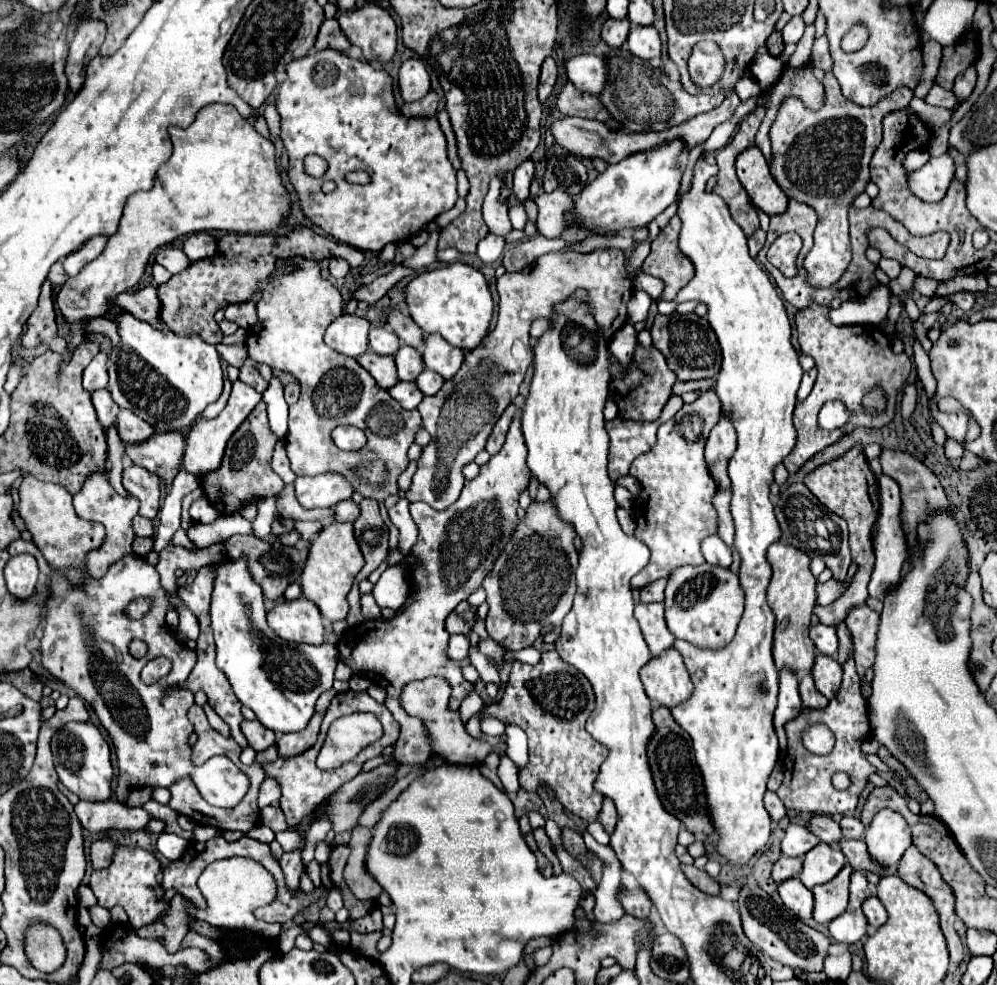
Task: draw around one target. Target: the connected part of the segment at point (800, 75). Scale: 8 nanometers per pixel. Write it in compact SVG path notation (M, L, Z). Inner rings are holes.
M804 66L804 70L796 70L792 72L790 68L784 70L784 74L780 76L780 80L774 84L774 90L768 90L770 98L766 102L766 116L760 124L760 130L756 134L756 146L762 150L762 154L768 158L770 156L770 126L776 120L776 110L780 108L780 102L784 102L784 98L800 98L804 102L804 106L808 108L818 108L824 104L824 86L814 78L812 68Z

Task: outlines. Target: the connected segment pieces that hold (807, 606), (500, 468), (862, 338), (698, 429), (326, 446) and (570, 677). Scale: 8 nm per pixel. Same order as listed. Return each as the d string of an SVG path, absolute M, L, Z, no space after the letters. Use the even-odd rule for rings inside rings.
M776 542L768 548L768 562L772 564L772 580L768 586L768 606L772 608L774 616L776 616L776 630L774 630L774 662L776 668L788 668L792 672L800 672L800 670L810 670L814 666L814 642L808 636L810 630L810 620L812 620L812 610L816 606L816 578L810 572L810 558L806 554L802 554L800 550L786 546L782 542Z
M516 416L510 424L510 430L506 434L506 442L504 442L502 450L498 454L494 454L484 466L480 466L480 474L474 480L466 480L460 498L452 506L438 512L424 502L412 502L410 514L412 514L412 518L418 526L418 542L410 550L410 554L416 556L416 560L418 560L418 566L412 568L412 580L414 580L414 600L412 600L412 604L406 606L402 614L398 614L396 618L391 620L366 620L366 622L354 626L352 630L348 630L348 640L346 640L346 634L344 634L344 638L338 642L340 660L344 664L348 664L354 674L366 676L368 680L372 680L376 684L378 684L378 674L380 674L394 688L394 690L386 690L388 696L386 696L384 704L388 706L392 716L402 726L400 738L394 744L394 760L398 760L400 764L424 764L434 756L432 746L428 742L428 734L426 734L422 722L418 718L412 718L410 714L406 714L406 710L402 710L402 706L400 706L402 688L408 682L414 682L414 680L422 680L422 678L428 678L428 676L442 676L452 688L452 694L450 694L450 708L452 710L458 710L466 692L474 688L470 682L466 682L462 678L460 664L446 658L444 650L446 650L446 644L448 644L448 632L444 628L444 620L448 618L448 614L460 602L464 602L472 592L476 592L480 588L484 576L488 574L488 570L492 570L498 554L502 552L502 548L506 546L508 538L512 536L512 532L518 524L518 516L516 516L518 496L528 486L528 480L530 480L530 470L526 466L526 454L528 452L526 452L526 444L524 444L522 430L520 430L520 416Z
M812 304L806 310L800 310L796 314L796 328L798 328L798 342L800 350L816 360L818 378L804 402L796 404L794 410L794 426L798 432L798 442L794 450L786 456L784 466L790 474L796 474L806 460L810 460L814 454L822 452L826 446L838 442L842 436L850 434L856 428L882 428L892 422L894 418L894 406L898 390L904 386L904 380L910 374L910 358L906 352L894 354L892 350L892 338L880 328L880 326L834 326L828 320L828 310L824 306ZM880 384L888 396L888 408L882 416L870 416L864 414L862 408L862 396L872 388ZM828 400L842 400L848 410L852 412L850 424L846 424L840 430L828 432L818 426L818 412Z
M714 390L702 392L690 404L684 404L672 420L660 426L656 446L638 456L630 466L630 476L642 484L640 498L634 500L636 532L634 536L650 550L650 562L632 578L632 588L644 588L682 564L702 564L700 542L716 534L716 510L712 508L712 496L716 494L714 478L708 474L704 460L704 444L712 426L720 418L720 398Z
M288 258L276 264L298 262L302 270L282 276L262 292L262 300L256 304L258 324L248 330L246 346L252 360L268 364L272 370L290 372L302 386L300 398L290 406L290 422L286 436L286 452L296 476L316 476L334 470L342 476L354 478L354 490L366 498L386 500L398 492L396 478L408 466L408 448L414 442L414 434L422 428L418 410L402 410L396 400L372 382L368 370L360 368L354 358L340 356L324 344L326 328L342 314L342 294L338 288L320 276L320 268L314 260ZM338 424L352 424L364 430L368 442L356 452L344 452L334 446L330 432ZM382 460L388 466L388 482L384 486L368 486L368 482L356 476L356 468Z
M552 650L542 652L540 662L534 666L514 662L502 700L490 704L484 714L484 718L492 714L504 724L516 724L526 732L530 762L520 772L520 786L526 792L536 792L538 786L550 784L558 802L586 822L594 822L602 808L602 794L594 790L594 780L608 754L584 728L592 708L594 692L590 682Z

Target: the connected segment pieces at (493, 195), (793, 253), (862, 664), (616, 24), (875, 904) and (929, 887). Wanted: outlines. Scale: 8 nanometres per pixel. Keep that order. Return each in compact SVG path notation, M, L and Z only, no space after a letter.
M498 174L496 178L492 178L490 190L484 200L484 222L490 226L490 232L498 234L498 236L506 236L512 230L510 218L508 218L508 206L506 206L506 202L498 202L500 188L504 184L506 184L504 174Z
M792 232L782 234L768 248L768 260L782 274L798 274L796 272L796 256L798 256L800 248L802 248L802 238L798 234L792 234Z
M860 606L848 614L846 624L854 638L854 660L856 660L858 676L864 678L866 670L874 662L874 654L876 654L874 644L876 644L876 630L880 624L880 614L870 610L868 606Z
M608 18L602 26L602 40L612 46L620 48L628 38L628 20L612 20Z
M870 896L870 898L862 904L862 910L864 910L866 918L868 918L868 924L874 926L874 928L880 928L880 926L886 924L886 920L888 920L888 912L886 912L886 908L882 906L882 902L880 902L876 896Z
M910 846L898 862L898 876L906 884L926 892L934 900L938 916L940 916L940 926L948 942L950 960L956 966L960 966L964 960L964 946L958 932L954 930L954 920L956 920L954 894L942 880L936 864L932 864L916 846Z

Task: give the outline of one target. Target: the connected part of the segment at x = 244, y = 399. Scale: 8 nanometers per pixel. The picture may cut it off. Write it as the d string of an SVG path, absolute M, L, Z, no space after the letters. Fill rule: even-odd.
M236 380L232 384L232 392L230 392L230 398L228 398L228 404L226 408L220 412L220 416L208 420L208 418L198 418L196 424L190 428L188 436L186 436L186 448L184 448L184 456L182 456L182 466L184 470L196 474L196 476L202 476L206 472L212 472L220 466L222 462L222 456L224 456L224 448L226 448L226 442L228 438L232 436L232 432L246 420L246 416L254 410L254 406L262 400L262 394L258 394L252 386Z

